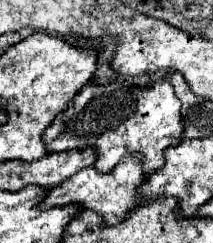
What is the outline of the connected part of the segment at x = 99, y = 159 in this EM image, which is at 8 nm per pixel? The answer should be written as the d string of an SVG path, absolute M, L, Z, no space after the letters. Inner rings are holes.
M160 79L148 87L116 87L116 85L86 85L74 95L68 109L58 113L52 125L44 129L42 141L48 151L62 149L94 149L94 169L110 173L122 159L142 153L142 171L150 175L164 165L162 151L182 141L180 101L172 85Z

